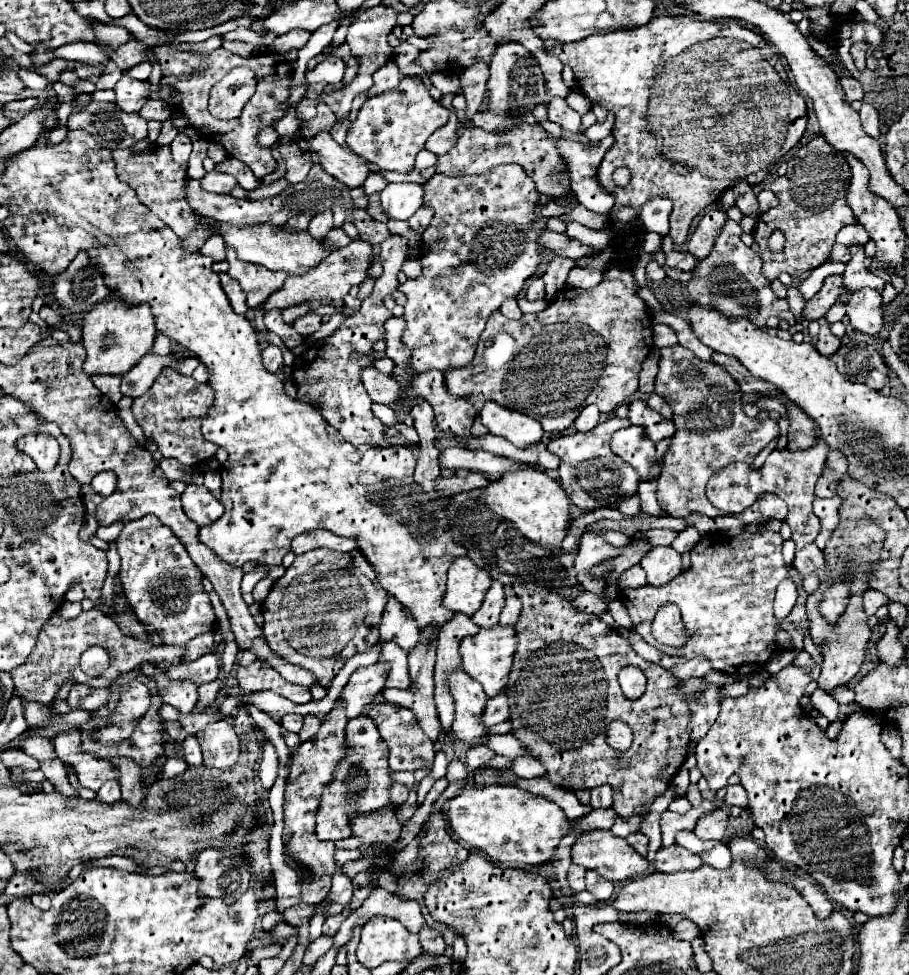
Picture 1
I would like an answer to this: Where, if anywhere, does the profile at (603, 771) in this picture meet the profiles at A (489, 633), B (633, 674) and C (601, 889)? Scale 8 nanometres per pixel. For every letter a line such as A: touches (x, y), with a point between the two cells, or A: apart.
A: touches (512, 656)
B: touches (621, 687)
C: apart

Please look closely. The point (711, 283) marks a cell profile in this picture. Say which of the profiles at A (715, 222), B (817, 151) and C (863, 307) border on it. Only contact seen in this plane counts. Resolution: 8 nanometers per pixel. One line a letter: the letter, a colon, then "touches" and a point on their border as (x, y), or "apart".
A: touches (715, 240)
B: touches (761, 268)
C: apart

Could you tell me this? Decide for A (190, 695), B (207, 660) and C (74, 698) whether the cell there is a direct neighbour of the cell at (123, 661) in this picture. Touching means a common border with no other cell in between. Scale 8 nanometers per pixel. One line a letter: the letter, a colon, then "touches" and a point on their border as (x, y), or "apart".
A: touches (153, 664)
B: touches (176, 666)
C: touches (85, 684)

